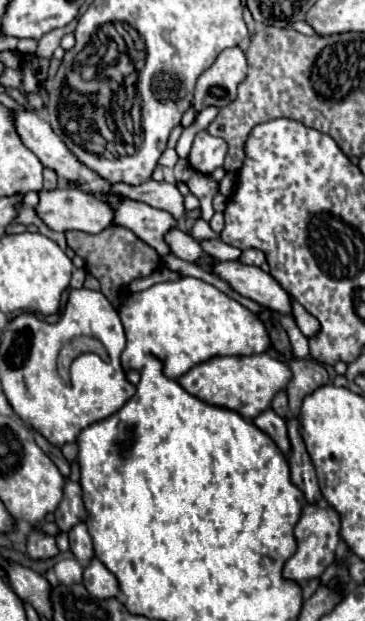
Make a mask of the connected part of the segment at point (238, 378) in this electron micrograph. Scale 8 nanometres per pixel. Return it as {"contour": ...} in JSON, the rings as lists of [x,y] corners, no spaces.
{"contour":[[[264,352],[254,356],[216,356],[188,370],[184,376],[178,378],[178,384],[192,396],[204,400],[206,404],[228,408],[238,412],[246,420],[254,420],[270,406],[274,394],[286,388],[288,380],[290,368],[278,358]]]}

